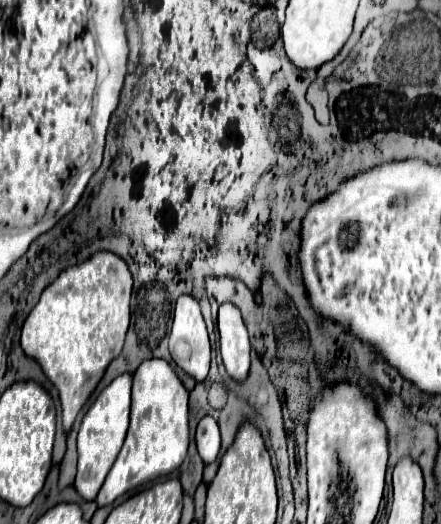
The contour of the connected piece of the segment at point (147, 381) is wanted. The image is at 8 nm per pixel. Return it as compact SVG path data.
M148 359L132 375L132 413L130 429L124 447L112 465L96 503L110 505L114 499L136 489L142 483L154 481L178 469L186 457L190 429L188 429L188 391L164 359Z

